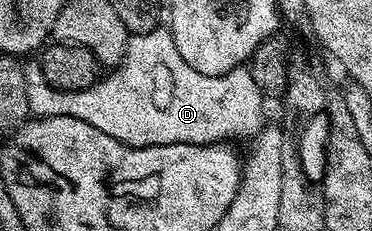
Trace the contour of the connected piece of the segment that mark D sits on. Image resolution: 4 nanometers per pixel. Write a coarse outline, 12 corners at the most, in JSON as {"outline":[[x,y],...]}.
{"outline":[[168,28],[135,33],[85,90],[25,65],[37,117],[148,145],[262,128],[248,68],[203,75]]}

